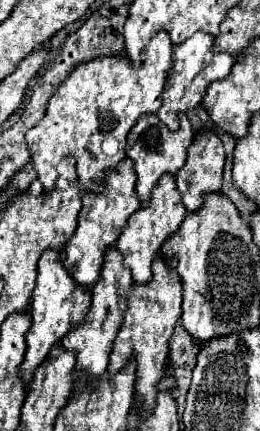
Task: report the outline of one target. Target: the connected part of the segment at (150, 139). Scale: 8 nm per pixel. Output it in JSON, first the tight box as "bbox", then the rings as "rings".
{"bbox":[127,113,195,205],"rings":[[[155,113],[149,115],[141,115],[141,121],[137,121],[137,125],[129,131],[127,137],[127,157],[133,159],[135,163],[135,173],[137,173],[137,195],[141,199],[141,205],[147,205],[151,189],[155,187],[155,183],[159,181],[161,175],[165,173],[177,173],[187,159],[187,147],[191,145],[195,133],[191,129],[191,123],[187,119],[185,113],[181,113],[179,117],[179,129],[177,131],[169,131],[165,123],[159,121],[159,117]]]}

